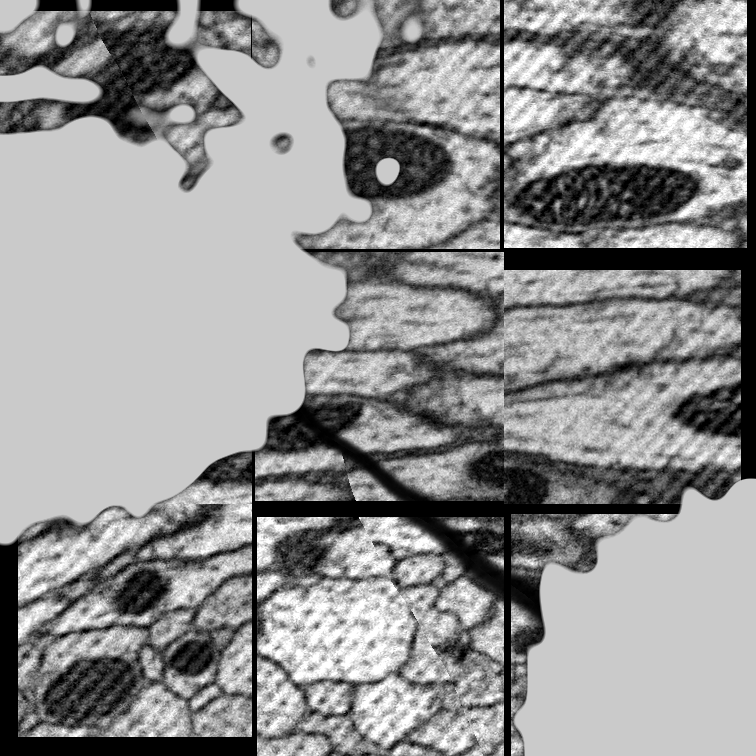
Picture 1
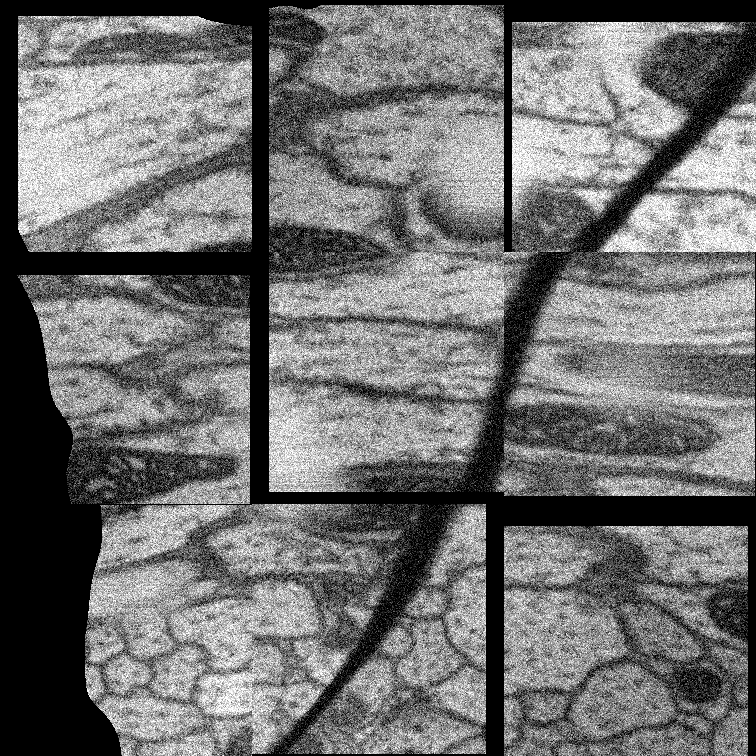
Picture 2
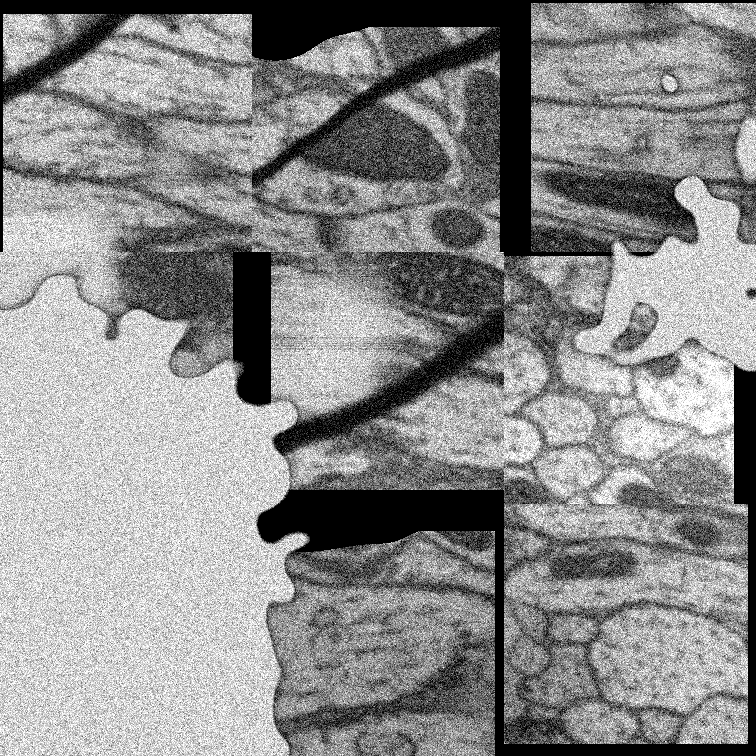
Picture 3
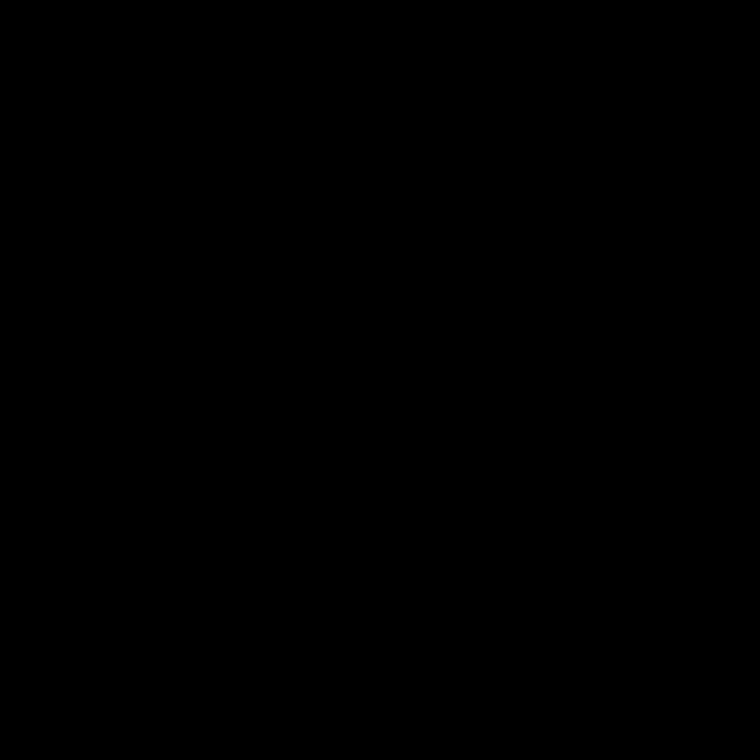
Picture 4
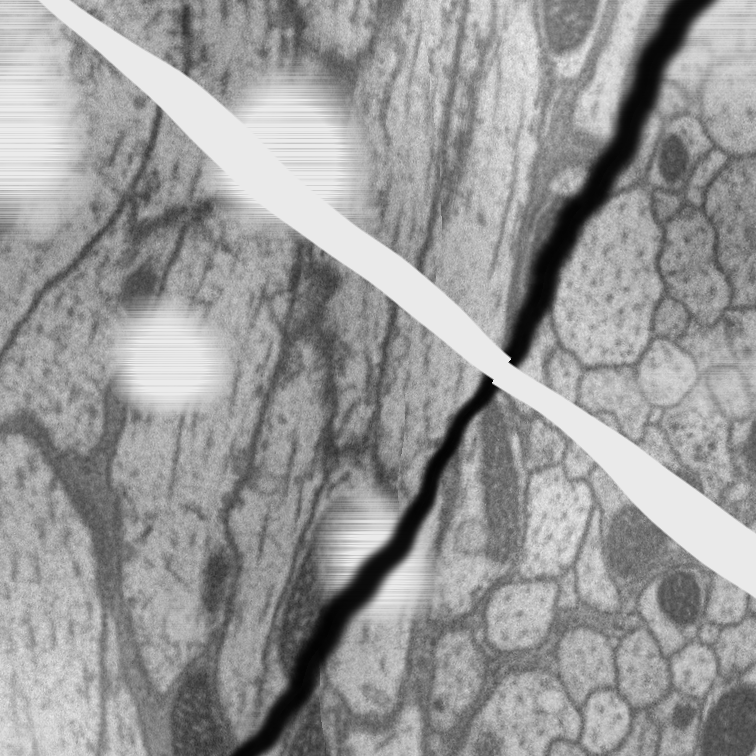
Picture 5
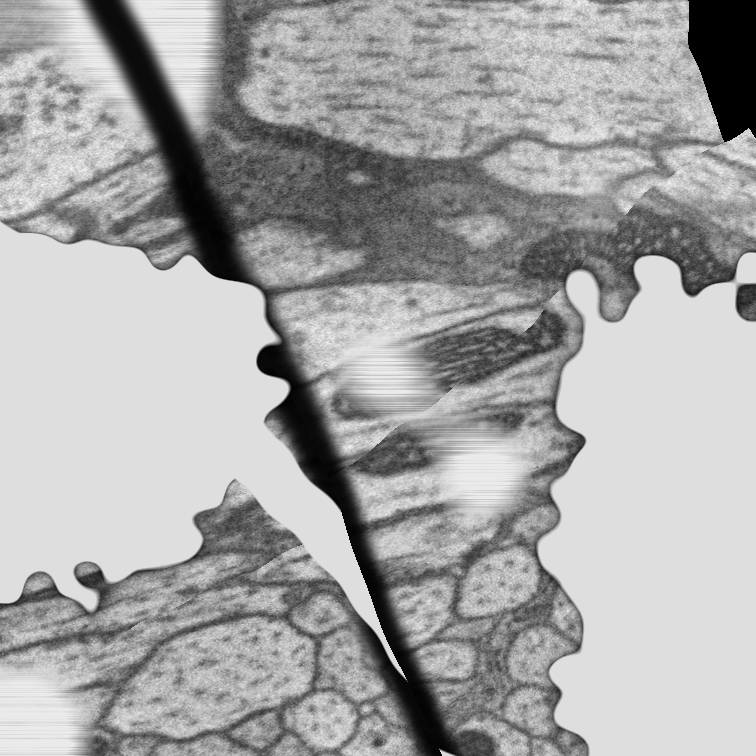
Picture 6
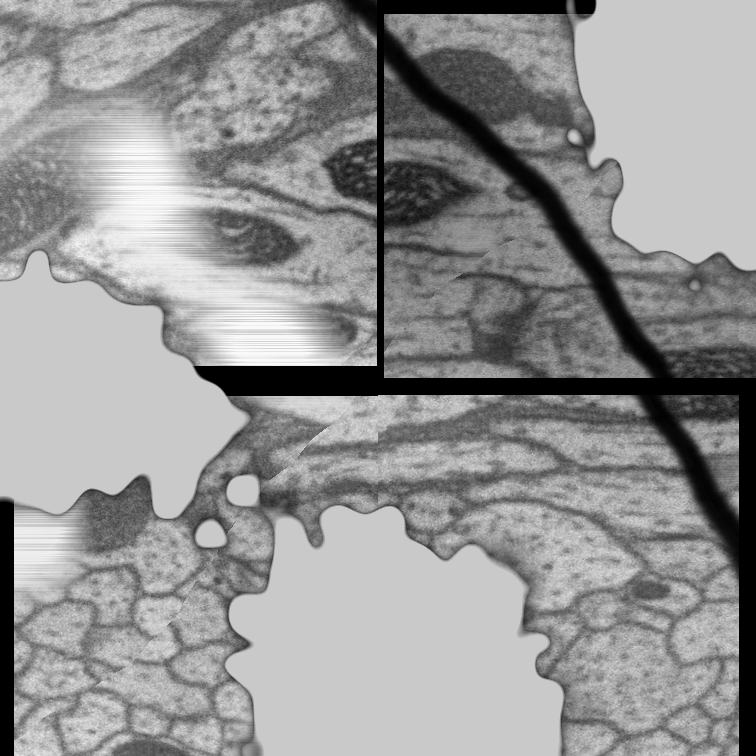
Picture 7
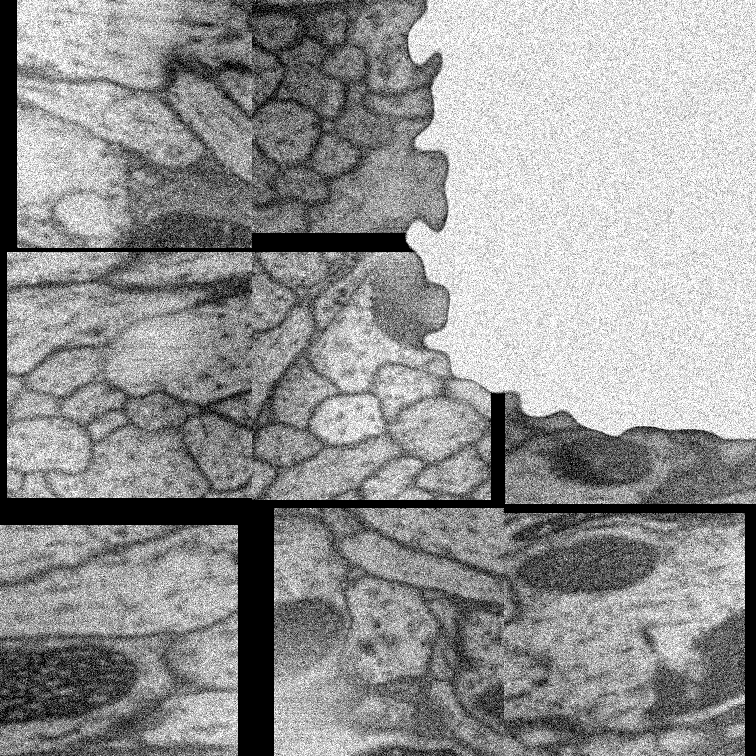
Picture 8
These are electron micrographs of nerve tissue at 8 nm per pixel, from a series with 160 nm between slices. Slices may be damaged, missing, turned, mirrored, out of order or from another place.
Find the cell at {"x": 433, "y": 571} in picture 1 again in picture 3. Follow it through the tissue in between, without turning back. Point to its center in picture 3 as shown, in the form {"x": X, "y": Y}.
{"x": 578, "y": 629}

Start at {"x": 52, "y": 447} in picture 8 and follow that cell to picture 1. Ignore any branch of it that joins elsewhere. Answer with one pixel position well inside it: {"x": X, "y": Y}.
{"x": 156, "y": 715}

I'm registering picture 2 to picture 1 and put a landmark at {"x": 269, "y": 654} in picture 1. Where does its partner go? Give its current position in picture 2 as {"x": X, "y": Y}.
{"x": 592, "y": 659}

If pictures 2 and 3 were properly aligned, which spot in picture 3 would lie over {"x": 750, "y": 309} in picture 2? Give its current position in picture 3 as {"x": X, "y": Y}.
{"x": 667, "y": 144}

